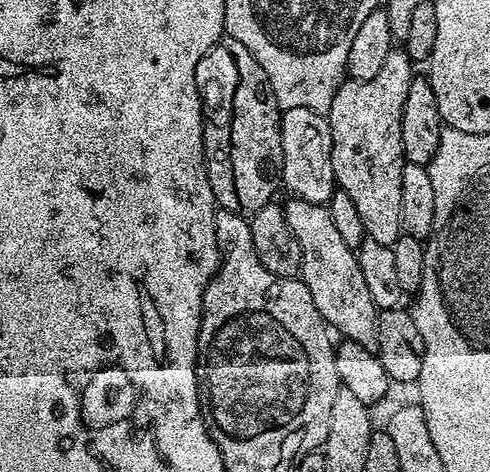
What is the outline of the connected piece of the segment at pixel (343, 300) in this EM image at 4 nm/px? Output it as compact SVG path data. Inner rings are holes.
M296 198L290 201L283 208L285 221L301 255L299 278L307 286L317 313L330 329L338 328L344 339L353 340L364 348L376 349L379 310L373 304L371 294L367 294L356 251L349 248L339 230L335 230L328 207Z

